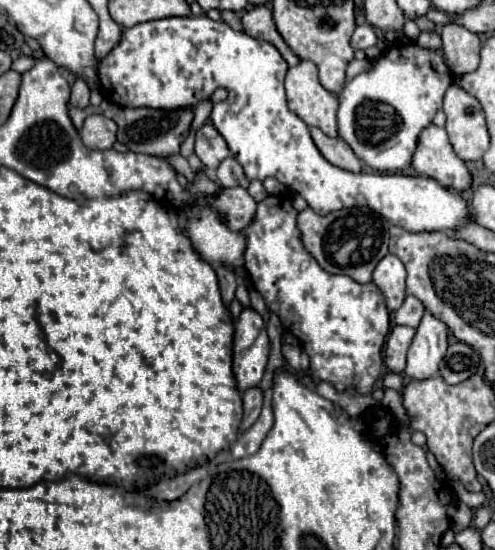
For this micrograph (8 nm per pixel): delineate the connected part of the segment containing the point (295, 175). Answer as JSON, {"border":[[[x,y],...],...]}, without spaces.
{"border":[[[186,16],[186,18],[162,18],[136,24],[132,28],[122,28],[118,46],[108,52],[108,56],[98,66],[102,96],[118,106],[126,108],[156,108],[156,110],[180,110],[194,108],[202,100],[210,100],[216,88],[228,88],[228,104],[212,106],[210,122],[222,134],[232,156],[244,168],[250,180],[264,180],[274,176],[282,184],[296,190],[306,198],[310,208],[318,214],[328,214],[340,208],[368,206],[380,212],[394,226],[406,232],[454,232],[468,222],[474,222],[470,204],[460,194],[450,192],[438,180],[426,176],[406,176],[406,174],[382,174],[382,172],[360,172],[352,174],[348,170],[332,166],[312,144],[308,126],[290,112],[286,104],[284,78],[288,72],[286,60],[280,56],[274,44],[248,36],[246,32],[236,32],[222,20],[210,20],[208,16]]]}

